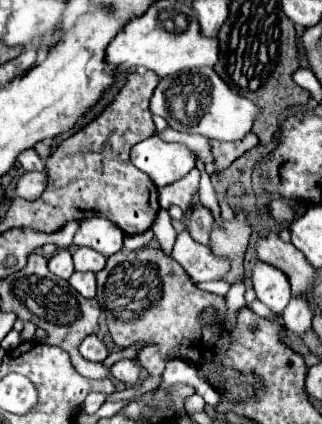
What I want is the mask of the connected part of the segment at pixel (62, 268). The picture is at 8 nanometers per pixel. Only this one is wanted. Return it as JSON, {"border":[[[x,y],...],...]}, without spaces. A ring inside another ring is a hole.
{"border":[[[59,249],[51,259],[49,259],[49,271],[53,275],[57,275],[59,279],[69,279],[73,269],[73,259],[71,253],[67,249]]]}

